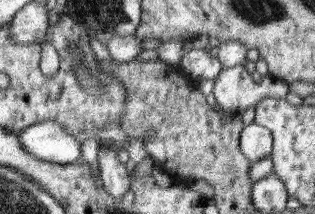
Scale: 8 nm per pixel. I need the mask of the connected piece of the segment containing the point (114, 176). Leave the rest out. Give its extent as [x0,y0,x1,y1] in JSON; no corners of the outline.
[97,144,129,198]

